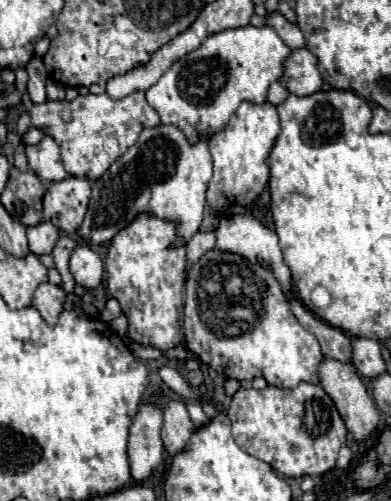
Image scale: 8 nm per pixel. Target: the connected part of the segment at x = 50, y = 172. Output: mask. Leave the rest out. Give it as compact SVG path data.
M44 136L44 140L34 146L26 146L26 156L28 156L30 170L42 182L50 184L50 182L60 182L60 180L70 178L70 174L66 172L62 164L60 148L50 136Z

